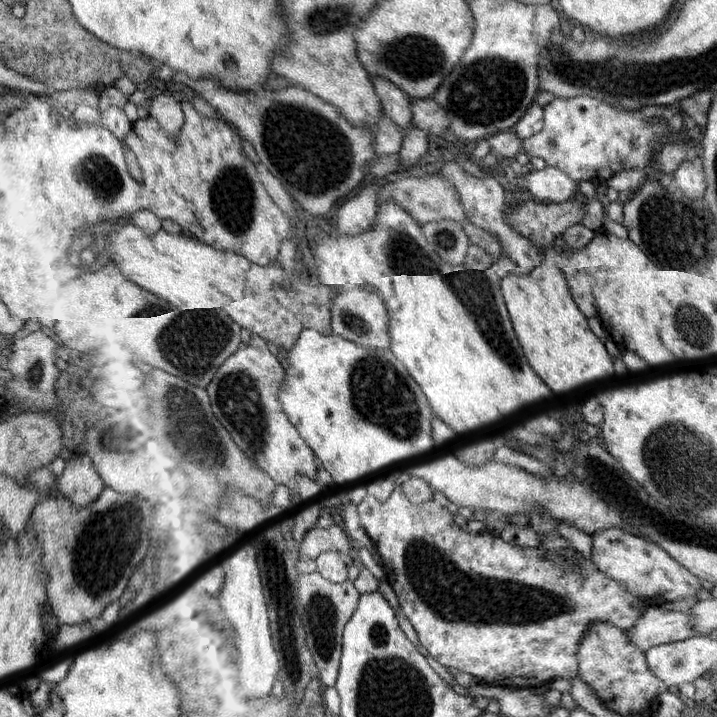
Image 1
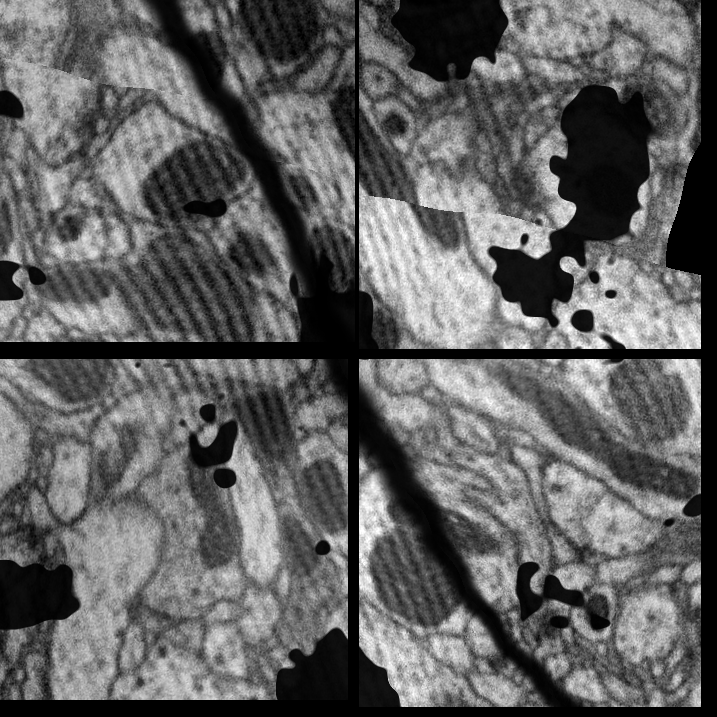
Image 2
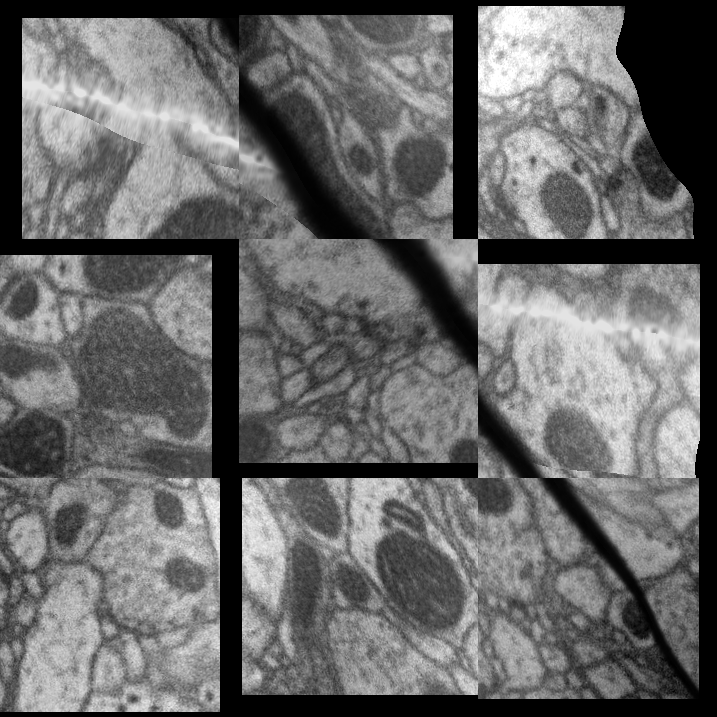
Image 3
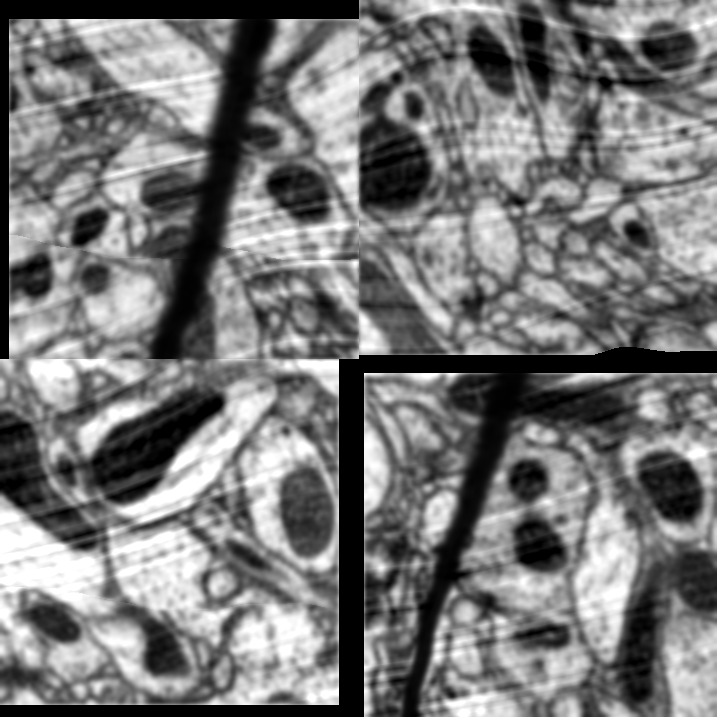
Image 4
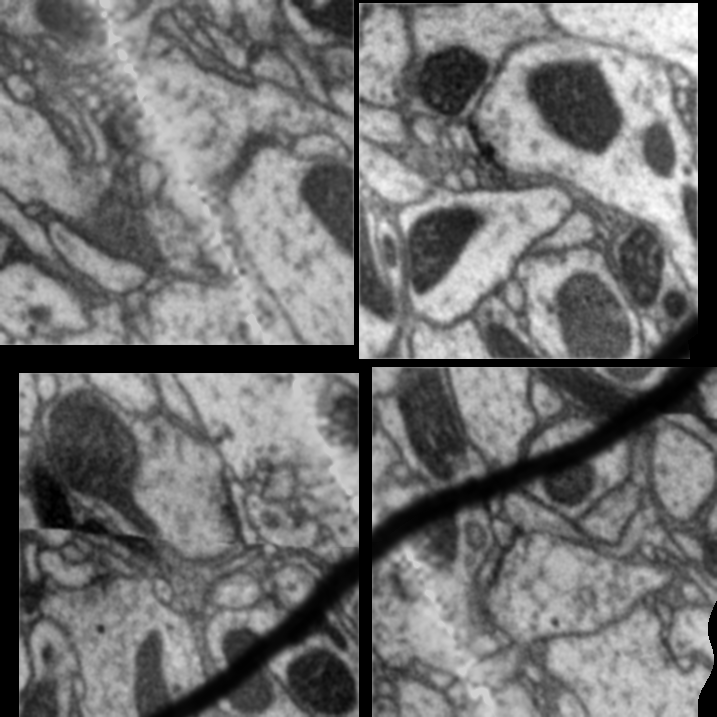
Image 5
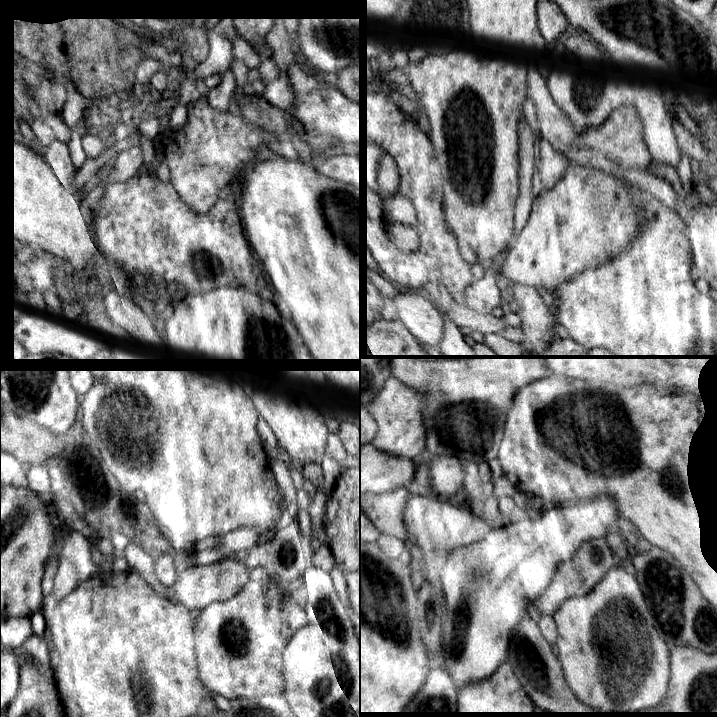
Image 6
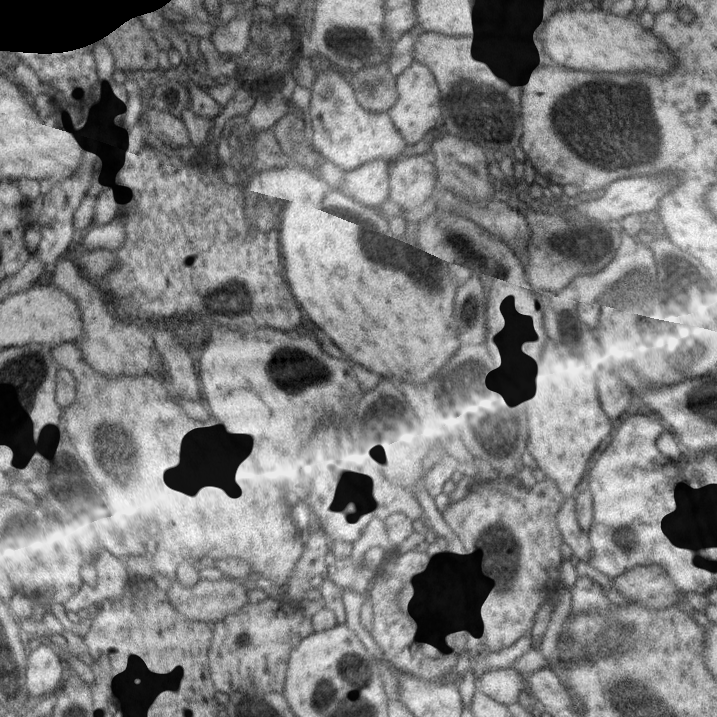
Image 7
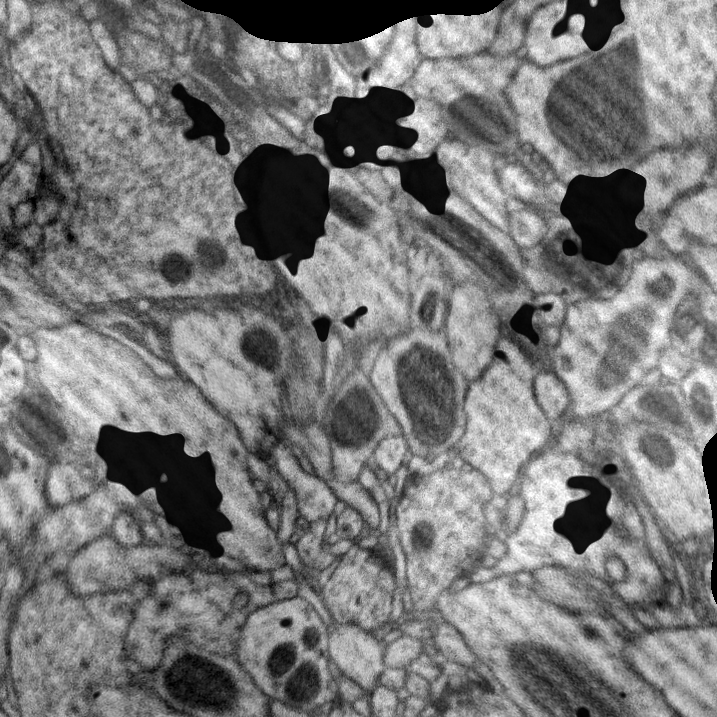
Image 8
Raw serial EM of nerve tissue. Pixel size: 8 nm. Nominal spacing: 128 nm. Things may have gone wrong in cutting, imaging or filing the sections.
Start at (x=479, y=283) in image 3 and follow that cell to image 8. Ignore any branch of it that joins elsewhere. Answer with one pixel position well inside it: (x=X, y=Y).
(x=503, y=428)

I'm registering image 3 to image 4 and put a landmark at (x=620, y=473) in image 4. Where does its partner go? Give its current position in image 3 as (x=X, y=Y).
(x=250, y=492)

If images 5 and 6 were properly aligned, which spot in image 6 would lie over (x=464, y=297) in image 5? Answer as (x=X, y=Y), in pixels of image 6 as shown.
(x=510, y=640)

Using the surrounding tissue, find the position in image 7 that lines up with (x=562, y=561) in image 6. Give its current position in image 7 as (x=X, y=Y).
(x=575, y=244)

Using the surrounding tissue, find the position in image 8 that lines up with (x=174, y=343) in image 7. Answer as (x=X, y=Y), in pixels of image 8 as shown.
(x=143, y=314)

